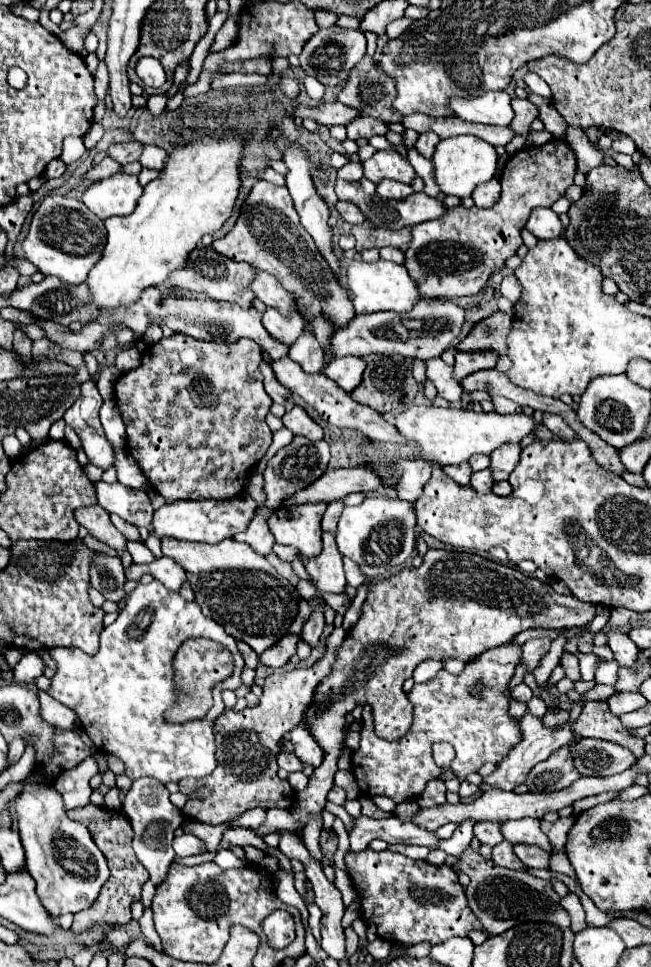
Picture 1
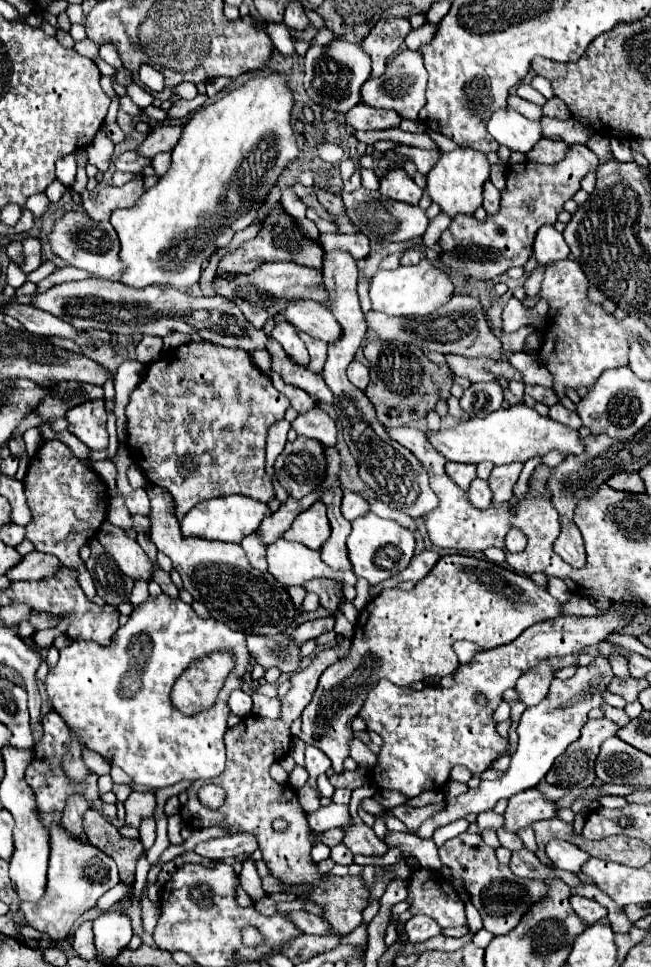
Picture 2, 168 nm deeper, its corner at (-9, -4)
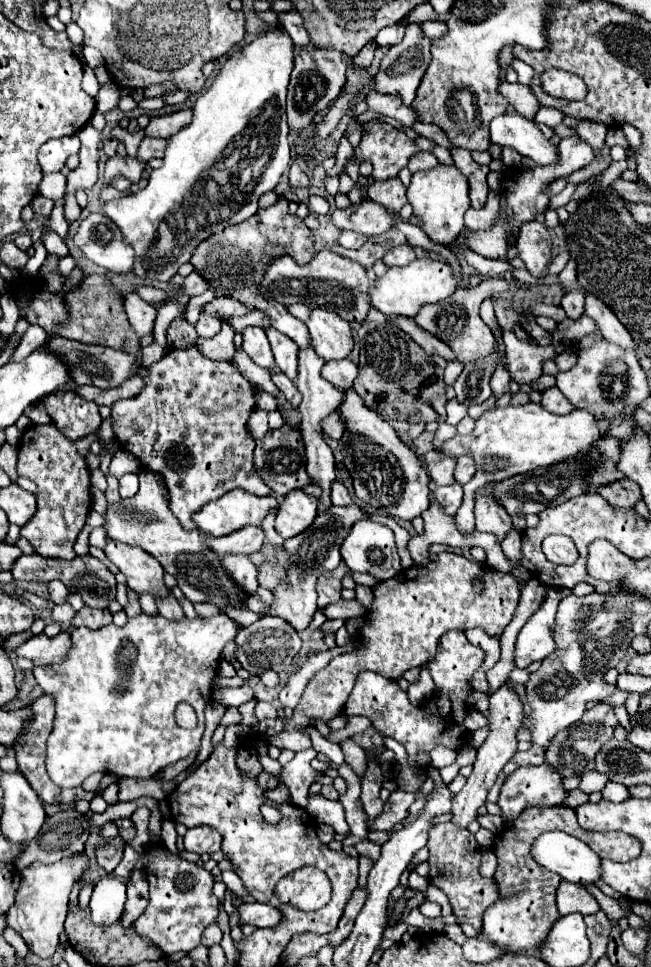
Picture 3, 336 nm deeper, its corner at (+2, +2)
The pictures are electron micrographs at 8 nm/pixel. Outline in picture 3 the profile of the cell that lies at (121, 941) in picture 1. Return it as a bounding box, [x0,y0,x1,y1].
[90,878,126,926]

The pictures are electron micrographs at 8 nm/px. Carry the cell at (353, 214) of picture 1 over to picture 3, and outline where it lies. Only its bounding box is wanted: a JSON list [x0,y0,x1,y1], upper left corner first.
[290,162,310,188]

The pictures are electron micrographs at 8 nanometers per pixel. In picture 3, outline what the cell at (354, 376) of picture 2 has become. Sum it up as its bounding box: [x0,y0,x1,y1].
[322,358,358,390]

